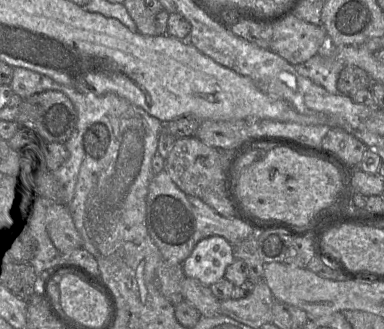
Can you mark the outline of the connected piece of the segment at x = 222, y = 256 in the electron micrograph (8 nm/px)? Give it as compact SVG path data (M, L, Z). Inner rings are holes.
M215 235L200 240L183 261L182 267L185 277L211 286L225 278L226 269L234 260L233 245Z

